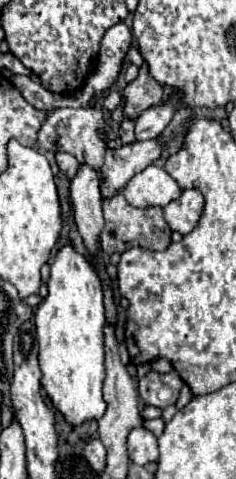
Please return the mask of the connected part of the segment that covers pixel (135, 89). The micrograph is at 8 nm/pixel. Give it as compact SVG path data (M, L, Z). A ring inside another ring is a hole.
M146 63L140 67L140 75L124 91L124 113L128 119L136 119L142 111L160 105L164 89L150 77Z

